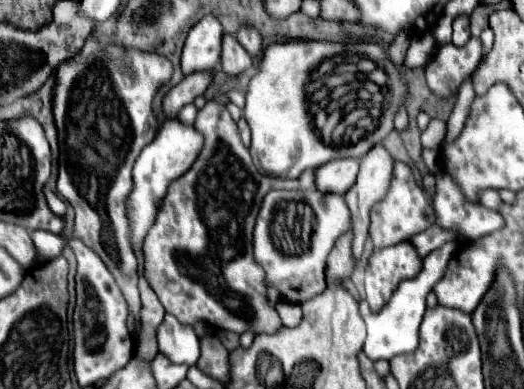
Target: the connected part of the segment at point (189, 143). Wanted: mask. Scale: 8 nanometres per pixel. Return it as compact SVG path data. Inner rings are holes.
M177 120L163 122L161 128L157 130L157 136L153 138L153 142L149 142L141 150L141 154L135 162L135 168L133 168L133 190L127 198L131 248L137 256L141 256L141 260L143 260L145 236L157 216L157 202L161 202L169 184L173 180L177 180L181 174L185 174L185 170L189 170L193 158L197 158L199 152L201 152L201 134L197 134L197 130L193 130L193 126L185 126Z

